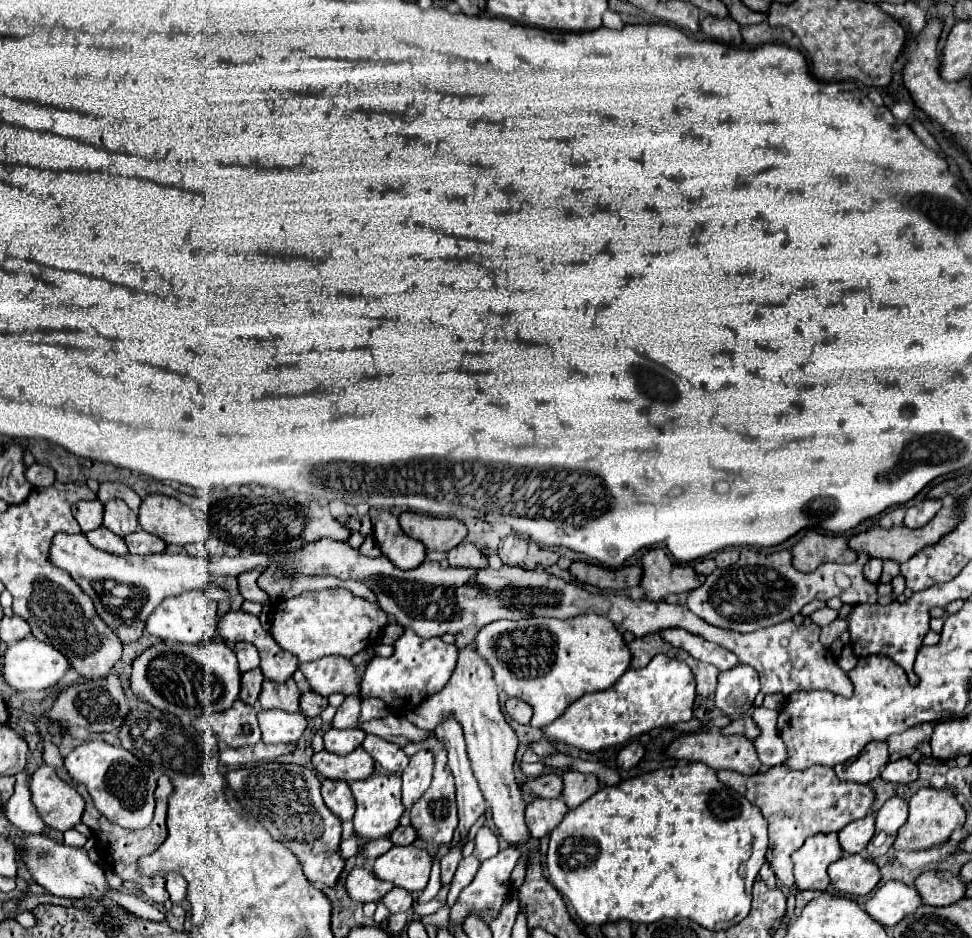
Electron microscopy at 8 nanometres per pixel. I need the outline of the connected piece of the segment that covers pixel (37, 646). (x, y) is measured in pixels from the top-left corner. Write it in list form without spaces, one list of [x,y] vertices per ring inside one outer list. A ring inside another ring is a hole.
[[[26,636],[18,640],[14,646],[6,650],[6,658],[4,658],[4,678],[16,690],[36,690],[38,692],[38,690],[56,686],[60,684],[60,680],[70,668],[72,666],[68,664],[68,660],[60,656],[60,650],[52,648],[52,644],[44,644],[36,640],[34,636]]]

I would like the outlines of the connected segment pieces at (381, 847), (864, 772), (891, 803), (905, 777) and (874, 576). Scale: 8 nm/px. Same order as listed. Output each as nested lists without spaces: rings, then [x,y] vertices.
[[[388,836],[378,838],[378,840],[372,840],[370,844],[364,846],[364,856],[372,862],[372,860],[376,860],[378,856],[382,856],[384,852],[388,852],[392,846],[394,846],[394,844],[392,844],[392,840],[390,840]]]
[[[872,742],[864,748],[864,752],[860,752],[860,756],[856,760],[842,766],[844,770],[842,770],[840,778],[850,780],[850,782],[858,782],[858,784],[868,784],[880,776],[882,768],[888,762],[890,762],[888,744],[886,742]]]
[[[892,796],[890,800],[884,802],[884,806],[876,812],[876,830],[886,832],[888,840],[886,840],[886,848],[892,846],[898,828],[908,820],[908,800],[904,800],[902,796]]]
[[[900,758],[896,762],[890,762],[882,772],[882,780],[894,784],[910,784],[916,778],[918,778],[918,766],[910,758]]]
[[[870,558],[864,566],[864,576],[872,582],[872,584],[878,584],[878,578],[882,574],[882,560],[880,558]]]

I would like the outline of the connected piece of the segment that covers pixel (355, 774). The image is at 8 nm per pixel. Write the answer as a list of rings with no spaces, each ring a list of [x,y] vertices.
[[[356,748],[346,756],[322,750],[312,756],[312,764],[324,778],[344,782],[362,780],[372,776],[374,772],[374,760],[372,756],[368,756],[368,752],[364,752],[364,748]]]

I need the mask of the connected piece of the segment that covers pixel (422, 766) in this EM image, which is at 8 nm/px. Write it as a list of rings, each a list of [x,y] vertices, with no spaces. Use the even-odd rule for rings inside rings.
[[[420,750],[410,758],[410,764],[402,772],[402,802],[406,810],[420,800],[424,790],[428,790],[434,772],[434,754],[430,750]]]

